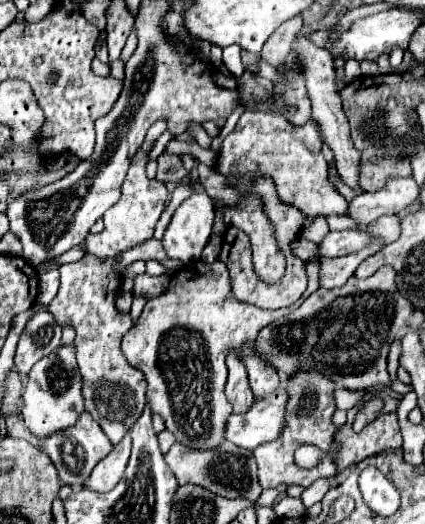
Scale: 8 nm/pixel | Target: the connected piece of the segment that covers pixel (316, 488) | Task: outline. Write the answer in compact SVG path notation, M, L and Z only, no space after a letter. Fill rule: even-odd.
M317 480L317 482L313 482L309 488L305 488L305 492L303 492L303 496L301 496L301 500L303 500L303 504L307 506L307 508L311 508L313 504L317 504L317 502L321 502L321 498L329 492L329 488L331 488L331 482L329 480Z

